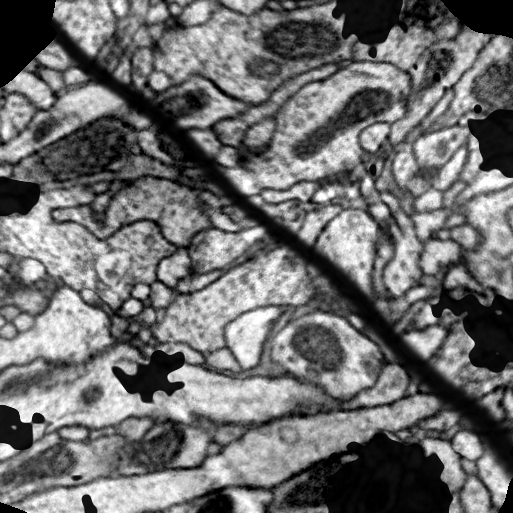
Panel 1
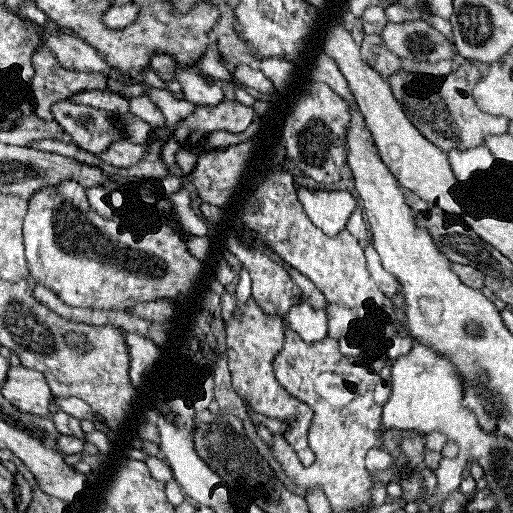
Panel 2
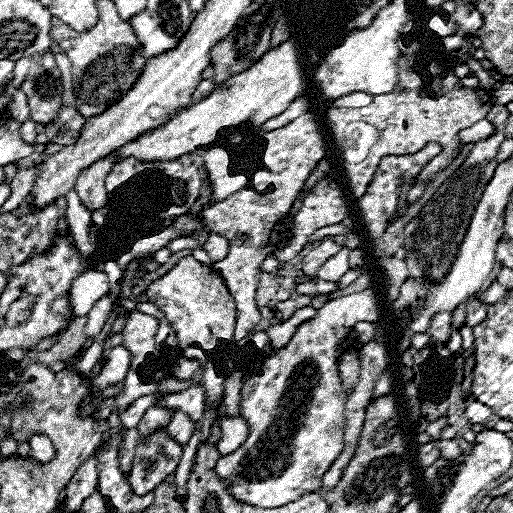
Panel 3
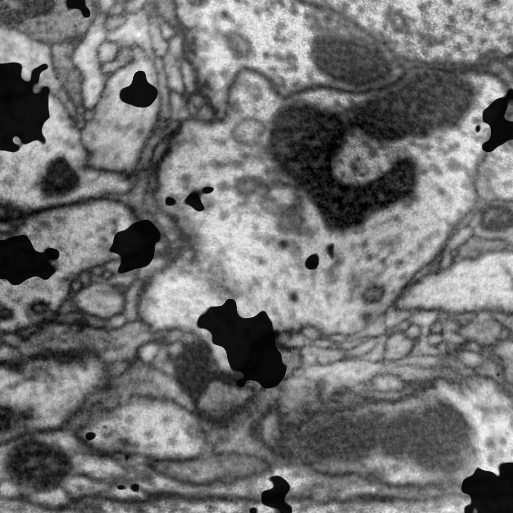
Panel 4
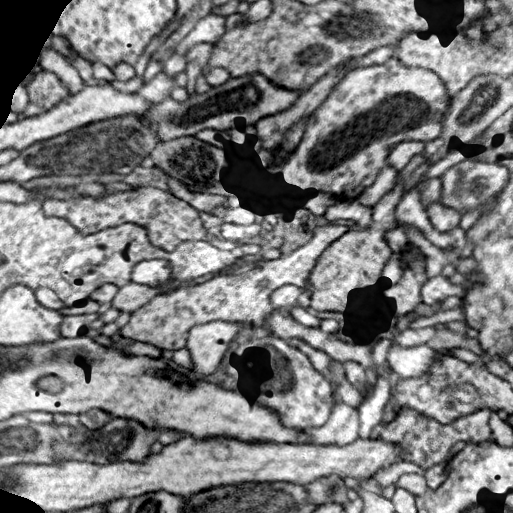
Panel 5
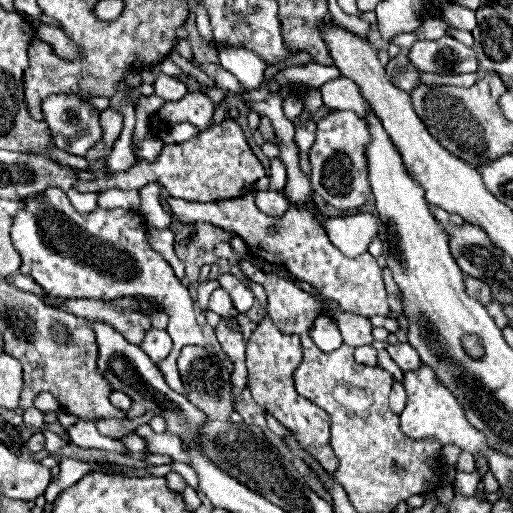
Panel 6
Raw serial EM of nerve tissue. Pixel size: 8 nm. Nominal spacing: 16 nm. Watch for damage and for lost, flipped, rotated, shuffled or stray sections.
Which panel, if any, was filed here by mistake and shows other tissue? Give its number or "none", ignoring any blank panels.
4

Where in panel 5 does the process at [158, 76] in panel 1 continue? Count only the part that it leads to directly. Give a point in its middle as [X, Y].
[216, 77]

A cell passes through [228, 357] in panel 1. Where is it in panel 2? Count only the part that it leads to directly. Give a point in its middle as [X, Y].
[357, 227]

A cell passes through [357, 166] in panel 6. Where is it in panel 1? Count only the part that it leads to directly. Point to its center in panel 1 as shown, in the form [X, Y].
[325, 351]

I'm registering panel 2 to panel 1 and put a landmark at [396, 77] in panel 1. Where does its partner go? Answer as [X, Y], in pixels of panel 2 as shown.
[35, 210]

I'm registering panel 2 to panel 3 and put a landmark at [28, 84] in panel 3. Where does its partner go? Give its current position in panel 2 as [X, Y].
[423, 27]

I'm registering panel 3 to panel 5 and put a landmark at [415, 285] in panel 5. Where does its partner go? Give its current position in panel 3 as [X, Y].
[138, 350]

